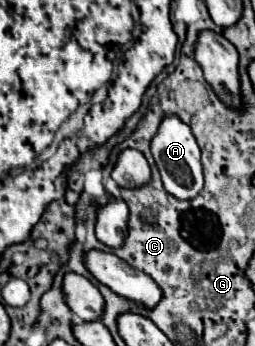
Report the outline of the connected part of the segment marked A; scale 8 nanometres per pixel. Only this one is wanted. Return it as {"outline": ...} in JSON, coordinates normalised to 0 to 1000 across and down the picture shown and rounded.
{"outline":[[[647,332],[631,344],[631,361],[592,402],[592,442],[600,442],[608,477],[631,500],[655,558],[686,564],[694,575],[749,575],[788,558],[796,500],[788,500],[788,465],[780,465],[780,419],[741,361],[718,355],[702,332]]]}

